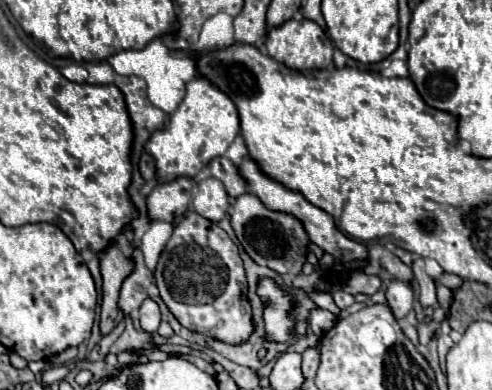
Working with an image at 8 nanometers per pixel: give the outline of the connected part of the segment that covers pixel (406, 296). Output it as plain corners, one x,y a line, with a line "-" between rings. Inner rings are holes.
392,280
386,288
386,300
388,300
388,306
394,312
394,316
402,318
412,310
414,292
412,292
410,284
400,282
400,280

